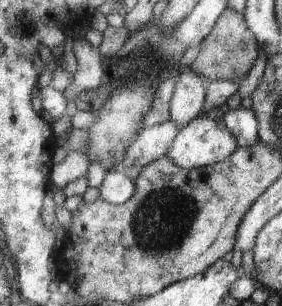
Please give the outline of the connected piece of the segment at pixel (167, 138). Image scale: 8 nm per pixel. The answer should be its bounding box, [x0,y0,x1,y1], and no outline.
[120,120,180,169]

